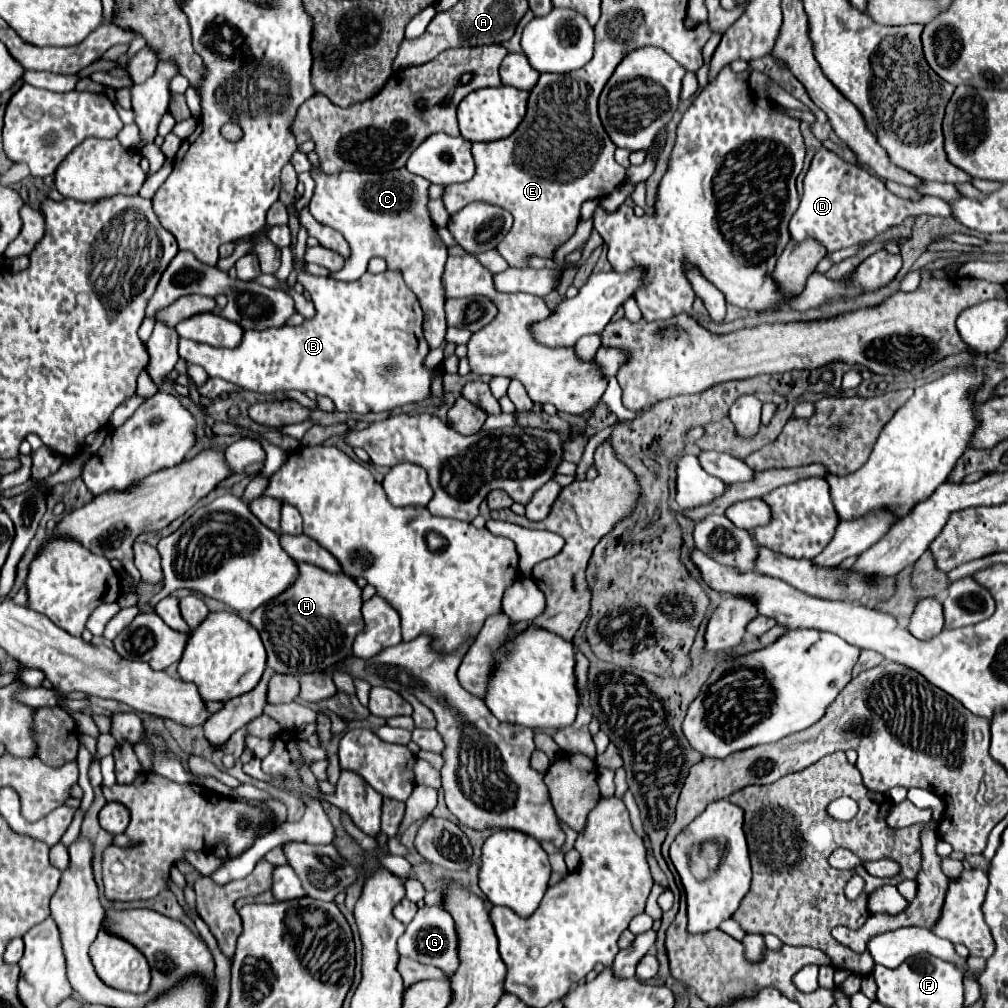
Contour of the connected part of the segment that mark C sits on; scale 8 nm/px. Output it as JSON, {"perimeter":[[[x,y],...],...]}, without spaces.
{"perimeter":[[[316,151],[306,153],[314,171],[316,181],[314,195],[310,199],[312,217],[344,235],[352,249],[346,267],[330,277],[340,281],[358,281],[366,273],[368,261],[372,257],[382,257],[390,271],[400,271],[406,285],[418,297],[424,312],[423,332],[430,349],[438,349],[444,343],[447,324],[445,318],[445,297],[442,293],[442,273],[448,259],[448,247],[438,237],[438,227],[434,225],[428,211],[428,179],[410,173],[406,167],[392,169],[386,173],[338,173],[326,175],[320,167]]]}

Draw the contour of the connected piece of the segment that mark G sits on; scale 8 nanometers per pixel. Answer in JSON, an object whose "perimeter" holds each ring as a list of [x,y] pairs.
{"perimeter":[[[428,905],[420,907],[416,917],[408,923],[404,935],[398,939],[398,953],[418,963],[434,965],[444,969],[446,973],[454,973],[460,965],[460,959],[458,959],[458,933],[452,915],[442,907],[428,907]]]}

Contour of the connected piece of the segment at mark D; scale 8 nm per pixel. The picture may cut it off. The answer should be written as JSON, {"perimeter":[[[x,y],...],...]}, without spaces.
{"perimeter":[[[820,149],[804,177],[804,195],[800,199],[798,211],[790,221],[790,235],[798,243],[814,239],[822,243],[828,253],[832,253],[838,249],[854,247],[858,243],[868,243],[886,229],[900,225],[906,217],[916,217],[922,213],[952,217],[952,207],[940,197],[924,197],[920,201],[900,199],[890,193],[884,181],[870,173],[866,167],[852,165],[842,157],[836,157],[836,153]]]}

